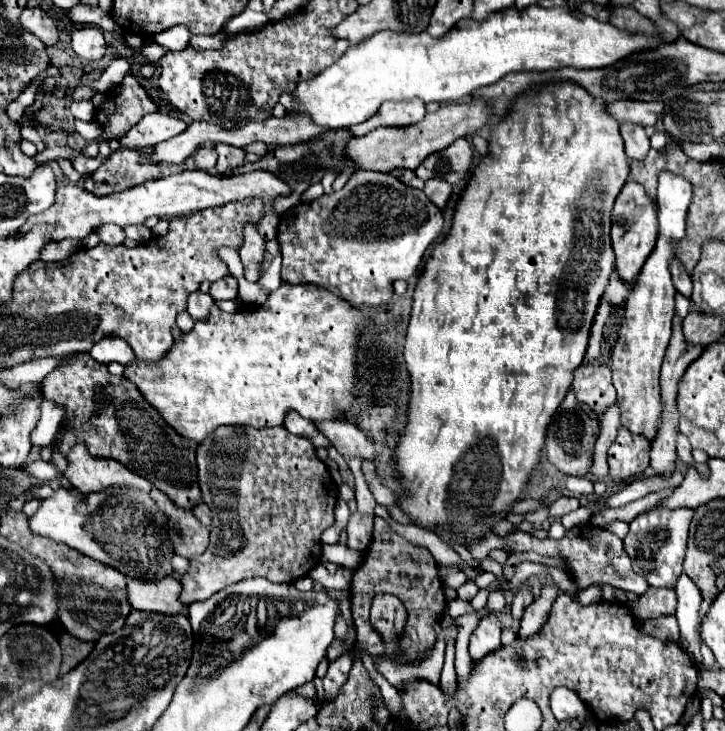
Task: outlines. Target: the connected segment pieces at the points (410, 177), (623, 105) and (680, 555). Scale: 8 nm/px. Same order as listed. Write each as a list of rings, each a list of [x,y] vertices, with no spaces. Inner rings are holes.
[[[394,168],[394,170],[390,170],[390,174],[392,174],[394,178],[398,178],[400,182],[404,182],[406,186],[410,186],[410,188],[424,188],[424,180],[420,180],[412,170]]]
[[[622,100],[606,106],[606,112],[618,122],[634,122],[642,126],[654,126],[664,104],[662,102],[634,102]]]
[[[678,508],[678,510],[648,510],[636,516],[630,522],[630,532],[624,538],[624,550],[632,560],[632,570],[648,580],[654,588],[674,588],[678,576],[682,574],[682,562],[686,554],[686,538],[688,526],[694,516],[694,510]]]

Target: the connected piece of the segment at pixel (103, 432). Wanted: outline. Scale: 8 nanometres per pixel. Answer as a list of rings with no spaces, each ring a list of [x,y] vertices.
[[[76,354],[70,362],[54,368],[44,380],[42,380],[42,396],[46,400],[56,402],[62,410],[62,428],[60,428],[60,440],[56,446],[60,448],[62,456],[66,456],[78,442],[84,442],[88,448],[88,454],[94,458],[112,458],[132,470],[134,474],[146,478],[152,482],[158,490],[168,494],[178,506],[192,508],[202,500],[198,490],[198,470],[196,470],[196,442],[182,438],[162,416],[160,412],[146,402],[146,398],[140,394],[140,390],[124,376],[112,376],[108,368],[100,362],[96,362],[90,354]]]

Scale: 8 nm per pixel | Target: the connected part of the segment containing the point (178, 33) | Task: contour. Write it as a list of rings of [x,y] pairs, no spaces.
[[[174,26],[170,30],[164,30],[160,34],[154,34],[150,36],[152,42],[168,48],[168,50],[182,50],[190,44],[190,38],[192,38],[192,32],[184,26]]]

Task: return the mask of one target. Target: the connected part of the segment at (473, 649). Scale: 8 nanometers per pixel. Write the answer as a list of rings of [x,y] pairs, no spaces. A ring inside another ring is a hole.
[[[484,616],[480,620],[480,624],[476,626],[470,638],[470,656],[474,662],[480,662],[482,658],[486,658],[488,654],[492,654],[502,646],[500,632],[502,632],[502,626],[496,620],[496,616]]]

